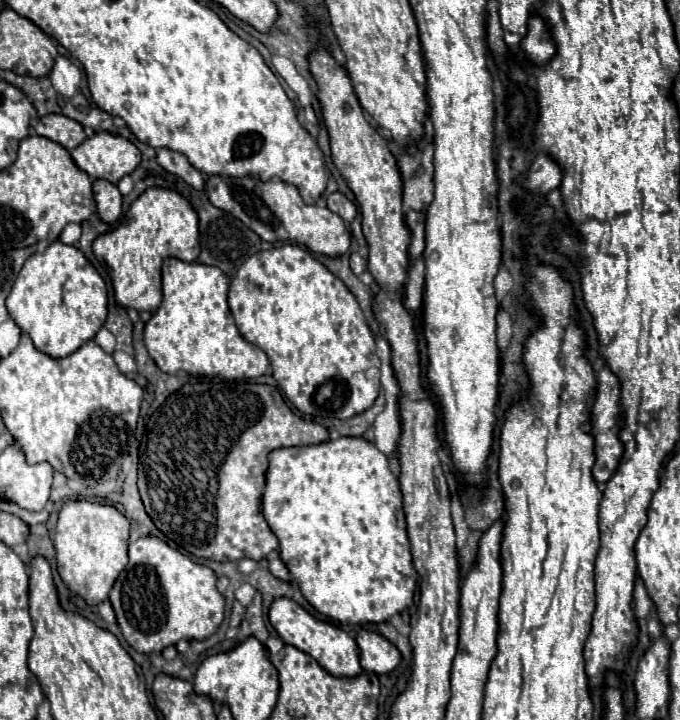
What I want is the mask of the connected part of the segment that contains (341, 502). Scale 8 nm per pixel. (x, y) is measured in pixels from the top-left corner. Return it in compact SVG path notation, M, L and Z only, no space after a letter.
M341 437L337 441L325 441L321 445L311 447L287 447L287 449L275 449L269 455L269 471L267 471L267 487L263 493L263 515L269 523L271 531L279 539L279 555L289 569L291 577L299 585L305 599L325 617L339 621L339 623L351 623L351 625L365 625L365 623L383 623L389 621L395 613L401 613L413 603L413 593L417 587L415 567L411 551L409 551L409 537L405 531L405 513L403 513L403 501L401 501L401 489L399 481L391 473L389 459L377 451L377 447L363 437Z

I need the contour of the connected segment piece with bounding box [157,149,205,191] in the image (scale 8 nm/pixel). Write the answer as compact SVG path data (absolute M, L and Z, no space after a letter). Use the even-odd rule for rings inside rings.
M159 149L157 151L157 163L163 169L167 169L169 173L181 177L193 189L197 189L197 191L205 189L205 177L197 169L193 169L189 165L189 161L187 161L185 155L181 155L177 151L171 151L171 149Z

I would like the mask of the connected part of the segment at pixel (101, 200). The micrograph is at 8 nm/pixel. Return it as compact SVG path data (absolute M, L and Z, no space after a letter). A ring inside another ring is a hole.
M93 181L93 195L97 203L97 213L103 223L117 223L121 215L121 193L119 189L109 181Z

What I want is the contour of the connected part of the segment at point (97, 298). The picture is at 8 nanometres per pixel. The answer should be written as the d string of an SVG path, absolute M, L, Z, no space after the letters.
M59 239L45 253L31 255L7 297L7 311L41 353L61 359L91 341L107 317L107 287L85 255Z

